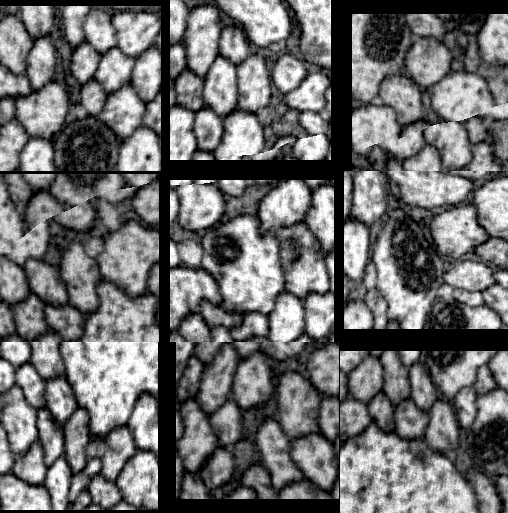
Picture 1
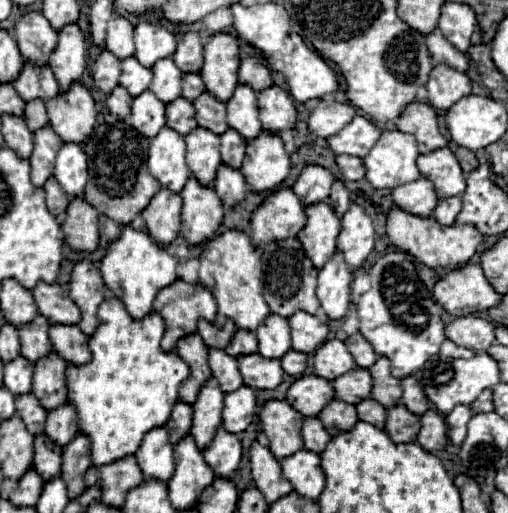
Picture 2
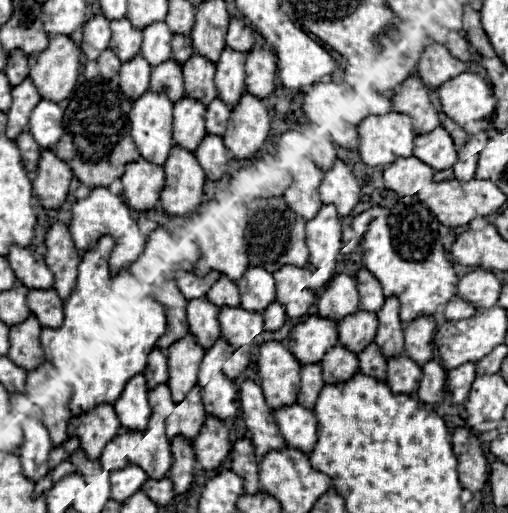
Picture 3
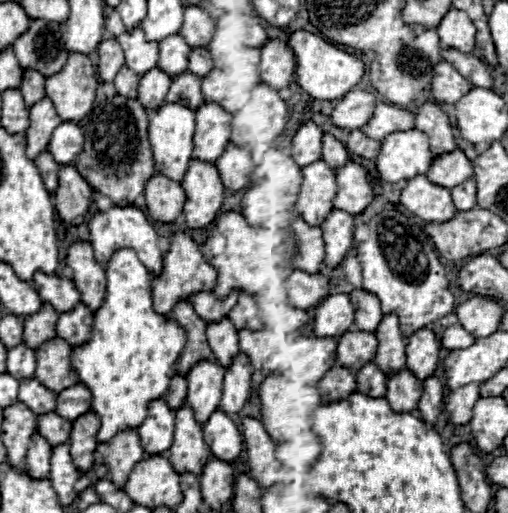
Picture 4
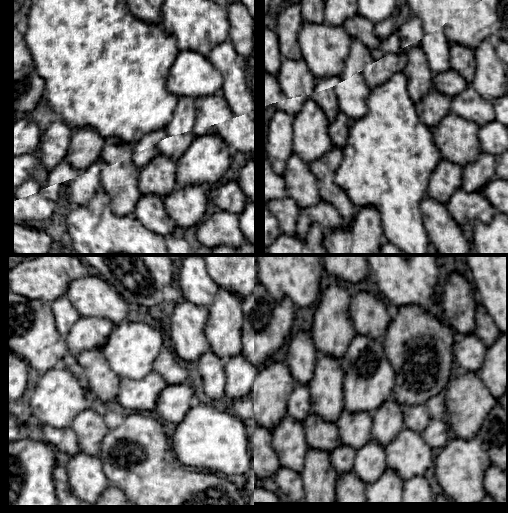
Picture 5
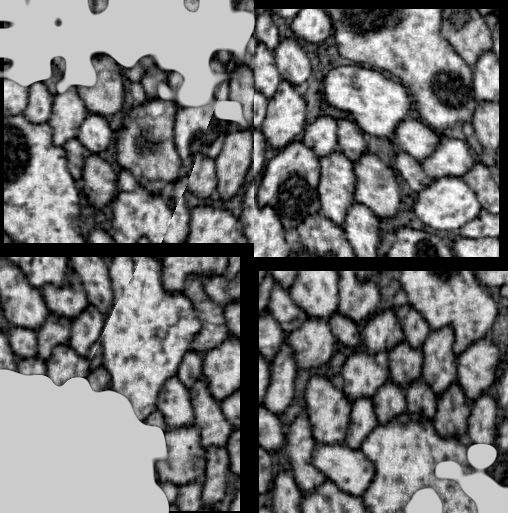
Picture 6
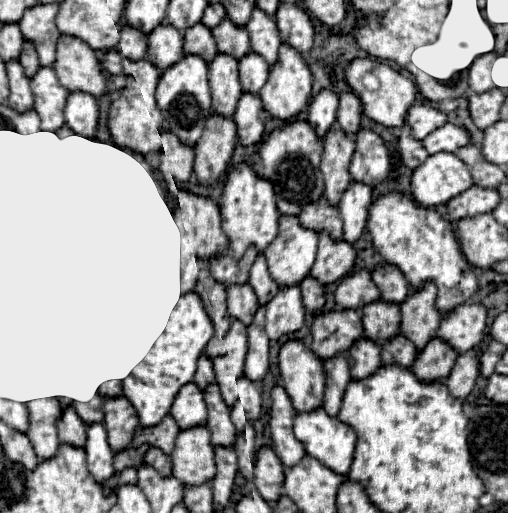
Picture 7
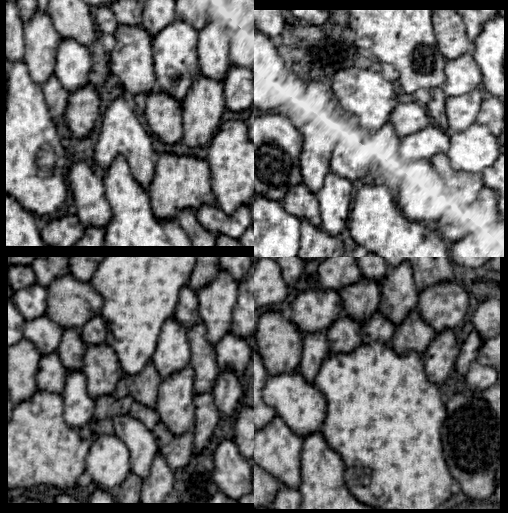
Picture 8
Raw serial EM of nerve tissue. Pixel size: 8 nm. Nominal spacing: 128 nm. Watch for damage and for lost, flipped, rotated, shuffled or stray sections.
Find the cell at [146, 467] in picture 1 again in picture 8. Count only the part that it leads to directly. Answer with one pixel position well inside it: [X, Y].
[175, 407]

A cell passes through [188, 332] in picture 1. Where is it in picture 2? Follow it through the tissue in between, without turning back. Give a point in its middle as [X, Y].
[192, 349]

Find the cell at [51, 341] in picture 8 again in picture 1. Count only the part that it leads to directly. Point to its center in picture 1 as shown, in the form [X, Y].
[34, 387]

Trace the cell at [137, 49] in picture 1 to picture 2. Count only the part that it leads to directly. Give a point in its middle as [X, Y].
[153, 41]

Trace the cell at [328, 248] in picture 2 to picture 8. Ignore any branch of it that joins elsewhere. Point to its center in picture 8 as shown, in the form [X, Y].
[321, 138]

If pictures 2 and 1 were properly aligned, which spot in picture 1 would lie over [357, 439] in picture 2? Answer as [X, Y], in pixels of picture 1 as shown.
[366, 430]

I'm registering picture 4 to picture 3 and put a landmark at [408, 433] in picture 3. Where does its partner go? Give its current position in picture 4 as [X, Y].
[408, 464]

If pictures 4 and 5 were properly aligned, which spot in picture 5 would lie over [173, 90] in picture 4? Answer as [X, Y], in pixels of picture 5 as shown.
[366, 409]

